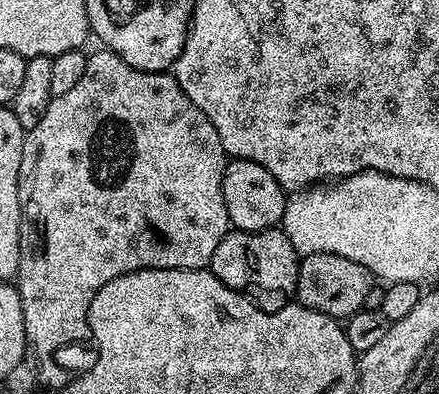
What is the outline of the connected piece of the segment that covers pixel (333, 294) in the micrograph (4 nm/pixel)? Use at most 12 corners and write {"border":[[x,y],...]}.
{"border":[[339,254],[300,257],[295,300],[344,322],[375,277]]}

